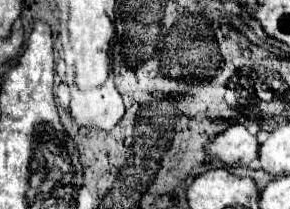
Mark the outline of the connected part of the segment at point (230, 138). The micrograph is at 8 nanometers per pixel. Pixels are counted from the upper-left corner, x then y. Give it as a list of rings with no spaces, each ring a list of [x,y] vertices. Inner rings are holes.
[[[241,124],[229,126],[225,132],[217,134],[207,146],[205,146],[207,156],[219,158],[227,166],[249,166],[255,164],[257,152],[259,152],[259,142],[249,130]]]

